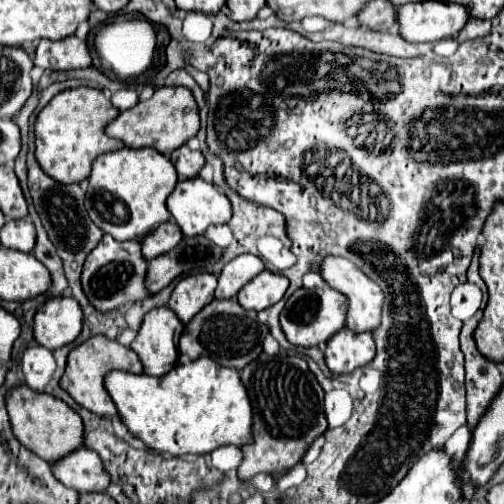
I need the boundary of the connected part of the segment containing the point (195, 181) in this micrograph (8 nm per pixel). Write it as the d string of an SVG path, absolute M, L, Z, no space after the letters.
M190 178L176 184L174 192L168 196L168 210L174 216L176 224L182 228L184 236L204 234L210 226L228 224L232 218L232 206L226 194L216 190L216 186L204 182L202 178Z

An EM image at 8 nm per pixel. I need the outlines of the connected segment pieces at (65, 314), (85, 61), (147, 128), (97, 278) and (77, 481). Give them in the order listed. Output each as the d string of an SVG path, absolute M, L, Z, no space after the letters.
M72 296L50 298L34 316L34 340L48 350L56 350L74 342L82 324L82 308Z
M68 36L62 40L40 40L34 56L34 64L48 70L76 70L90 68L90 46L88 42Z
M156 88L150 100L140 100L134 108L120 112L116 120L106 126L110 138L122 140L128 148L154 148L164 156L170 156L176 148L184 146L200 130L200 114L196 100L188 88Z
M104 234L84 262L82 288L86 298L98 312L112 312L120 306L150 298L150 290L146 290L146 258L142 256L140 244L116 242L110 234Z
M86 446L52 464L52 470L64 486L80 494L106 492L106 486L110 486L110 476L106 470L102 470L102 460L98 454L94 454L94 450L88 450Z

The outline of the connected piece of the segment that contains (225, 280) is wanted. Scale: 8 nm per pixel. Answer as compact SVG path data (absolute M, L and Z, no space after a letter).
M240 254L230 260L218 278L216 298L236 298L240 288L264 270L264 262L254 254Z

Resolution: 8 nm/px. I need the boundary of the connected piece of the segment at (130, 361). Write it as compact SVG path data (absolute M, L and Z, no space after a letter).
M92 336L68 354L66 372L60 380L60 386L72 396L72 400L76 404L84 406L86 410L90 410L94 414L102 414L102 418L112 418L112 416L118 416L118 410L116 410L110 394L104 390L106 388L104 378L112 370L126 370L126 372L142 374L144 366L132 348L126 348L116 340L108 340L106 336Z

